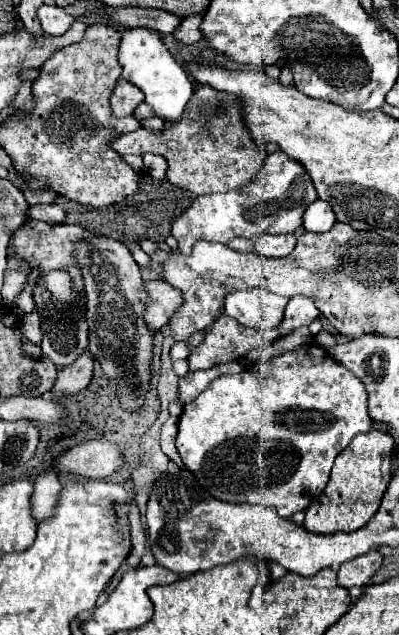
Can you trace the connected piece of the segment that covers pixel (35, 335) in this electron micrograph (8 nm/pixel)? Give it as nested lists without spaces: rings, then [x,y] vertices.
[[[30,313],[22,319],[22,333],[34,343],[34,345],[40,345],[42,341],[42,333],[40,333],[40,317],[38,313]]]

